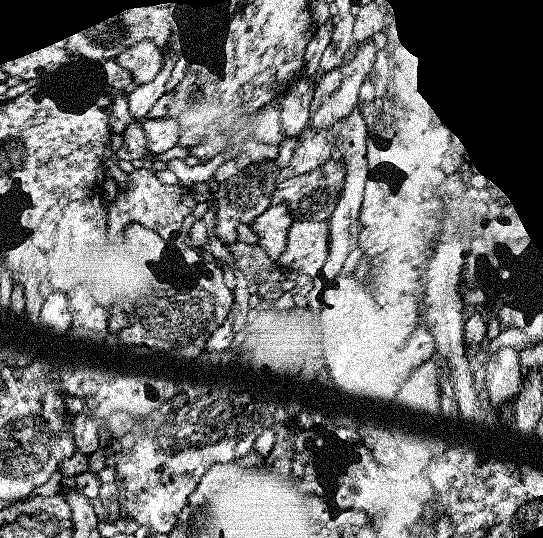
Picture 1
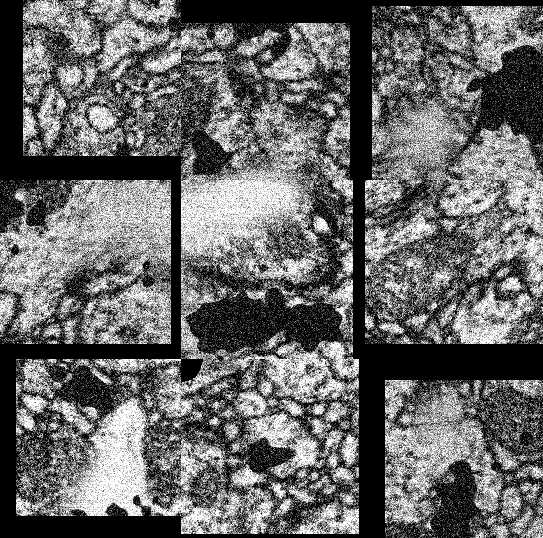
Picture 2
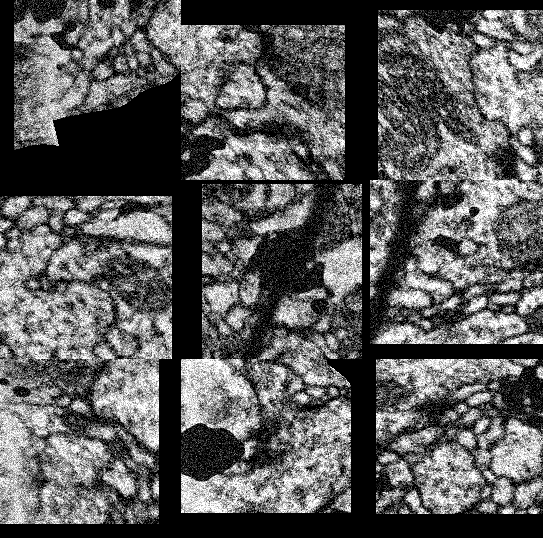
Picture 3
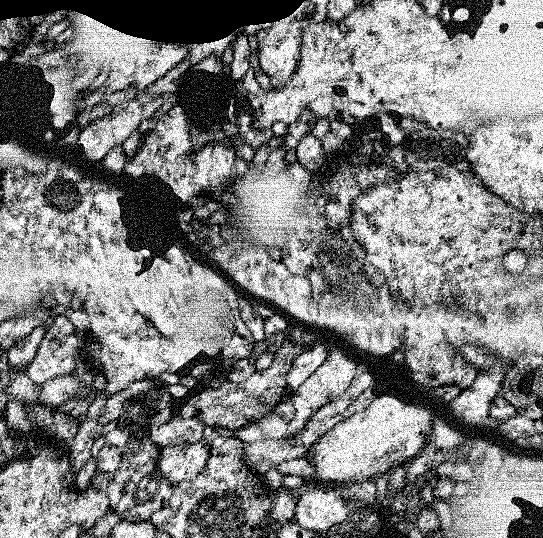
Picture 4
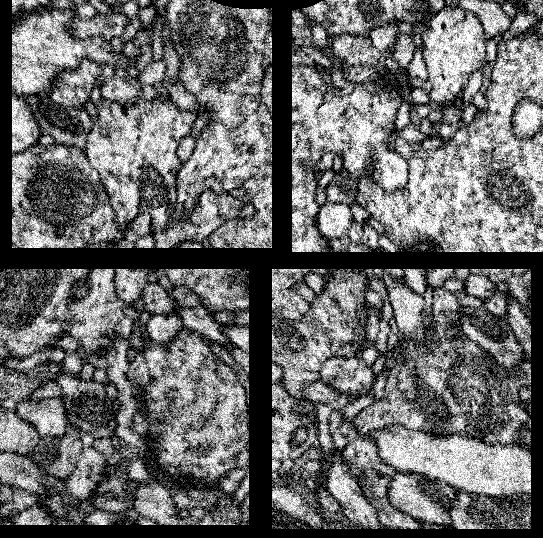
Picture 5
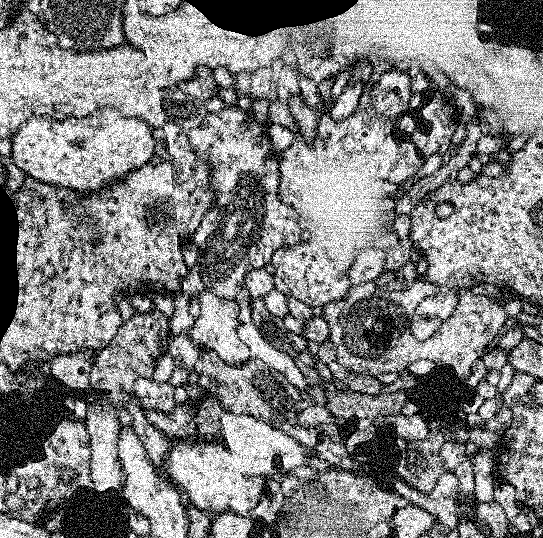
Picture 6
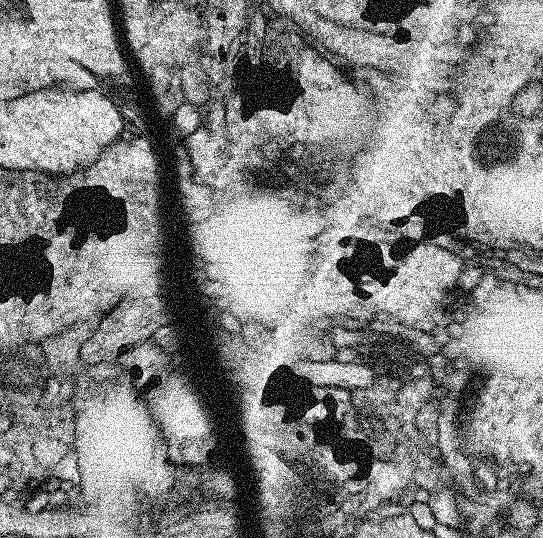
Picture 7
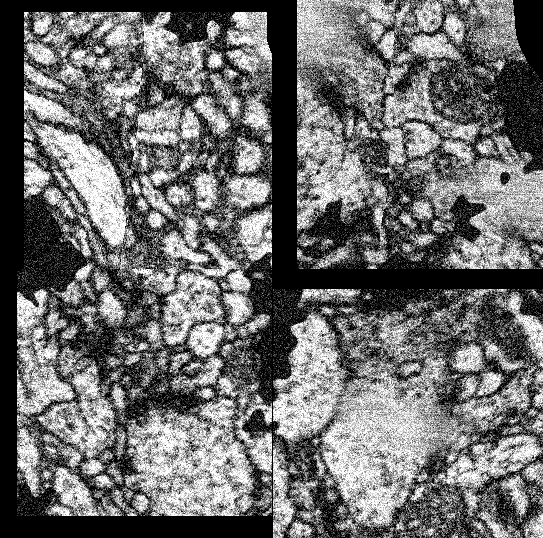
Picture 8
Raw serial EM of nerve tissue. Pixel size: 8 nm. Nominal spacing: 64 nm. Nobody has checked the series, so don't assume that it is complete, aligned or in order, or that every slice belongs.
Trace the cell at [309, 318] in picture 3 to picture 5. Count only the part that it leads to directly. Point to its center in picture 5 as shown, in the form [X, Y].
[2, 431]

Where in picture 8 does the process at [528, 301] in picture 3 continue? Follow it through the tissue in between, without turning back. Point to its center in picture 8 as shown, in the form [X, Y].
[206, 337]

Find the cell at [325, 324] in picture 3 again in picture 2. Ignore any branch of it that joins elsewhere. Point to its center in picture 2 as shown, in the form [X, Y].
[66, 408]

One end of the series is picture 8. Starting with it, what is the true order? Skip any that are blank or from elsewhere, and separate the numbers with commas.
8, 4, 7, 6, 1, 5, 2, 3

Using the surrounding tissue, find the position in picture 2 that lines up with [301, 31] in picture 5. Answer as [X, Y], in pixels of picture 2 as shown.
[401, 203]

